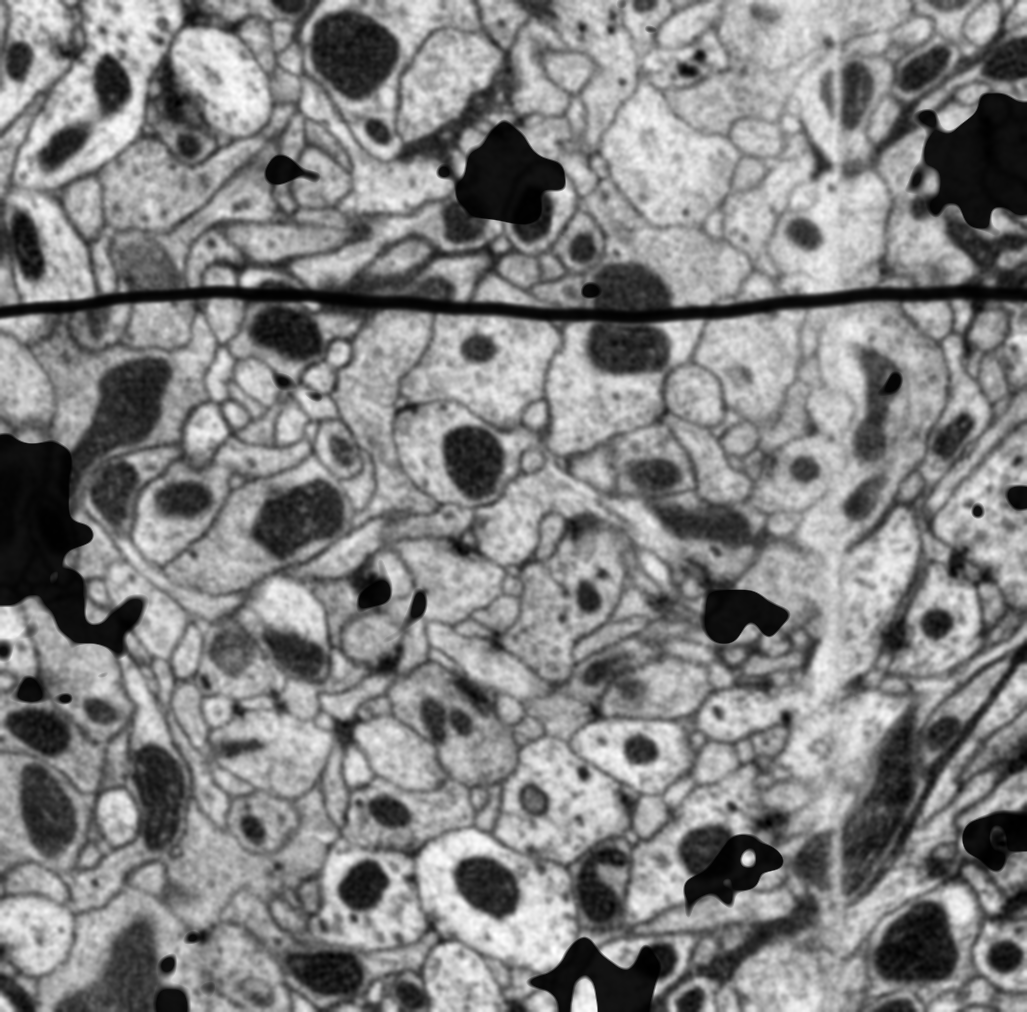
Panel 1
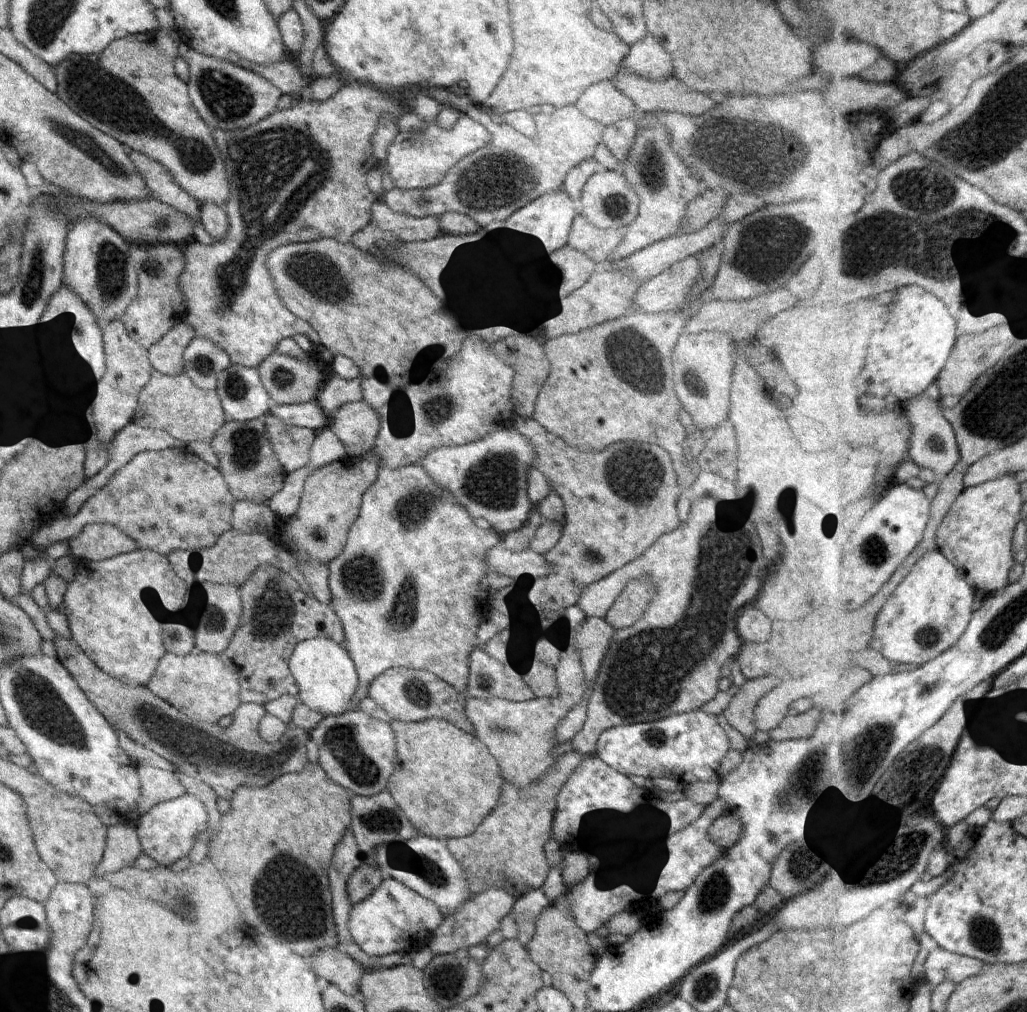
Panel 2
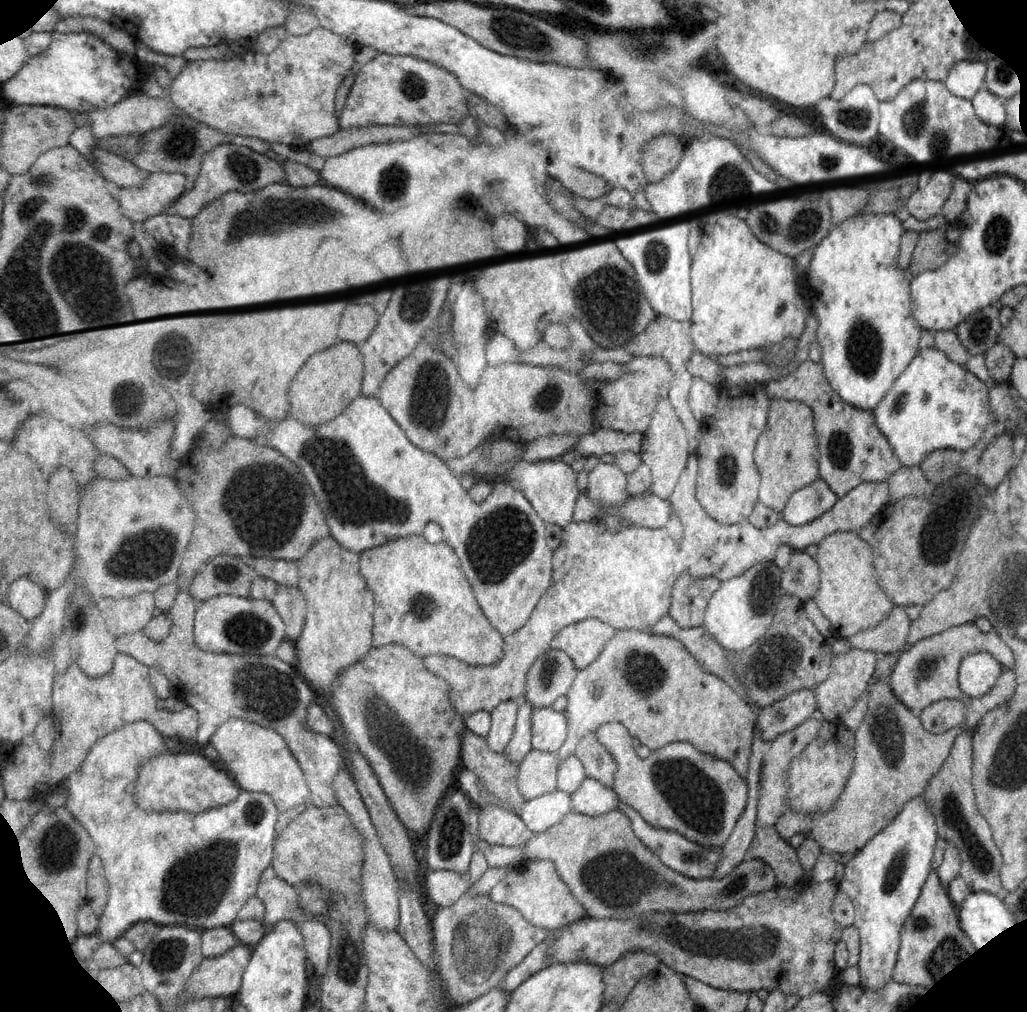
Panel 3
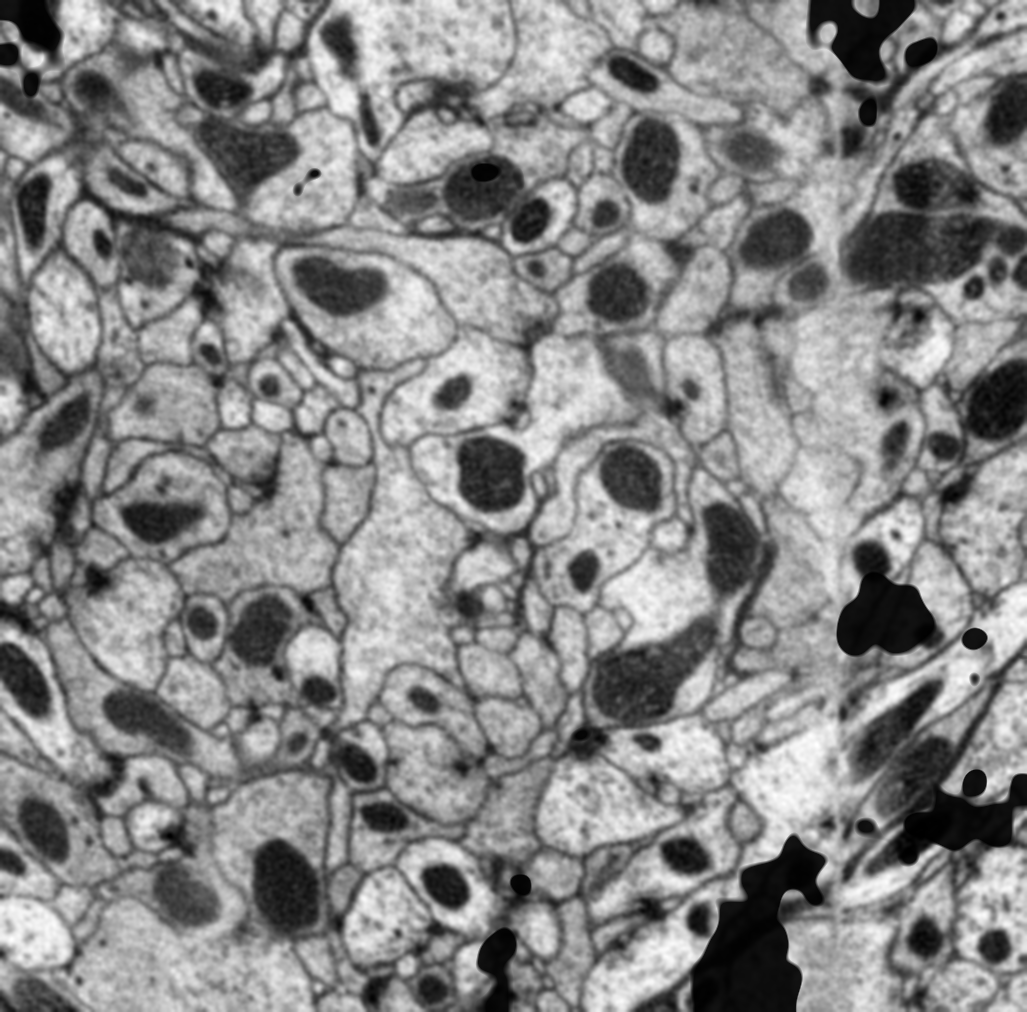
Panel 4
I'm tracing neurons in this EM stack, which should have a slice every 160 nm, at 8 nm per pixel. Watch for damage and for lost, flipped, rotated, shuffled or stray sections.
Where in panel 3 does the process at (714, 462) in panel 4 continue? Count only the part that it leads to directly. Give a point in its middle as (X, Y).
(358, 320)

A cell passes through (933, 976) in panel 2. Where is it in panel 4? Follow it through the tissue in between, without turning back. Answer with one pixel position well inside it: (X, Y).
(962, 986)

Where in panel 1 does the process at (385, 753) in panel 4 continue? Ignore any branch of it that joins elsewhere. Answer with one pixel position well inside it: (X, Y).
(357, 773)

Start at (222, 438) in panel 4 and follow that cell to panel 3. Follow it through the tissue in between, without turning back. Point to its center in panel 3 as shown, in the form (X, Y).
(599, 763)

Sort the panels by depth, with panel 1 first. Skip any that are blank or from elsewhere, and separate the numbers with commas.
1, 3, 4, 2

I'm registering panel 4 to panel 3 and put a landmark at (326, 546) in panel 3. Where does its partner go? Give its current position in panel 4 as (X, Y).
(565, 321)

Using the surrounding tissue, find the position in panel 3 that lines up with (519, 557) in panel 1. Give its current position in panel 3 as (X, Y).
(561, 465)

